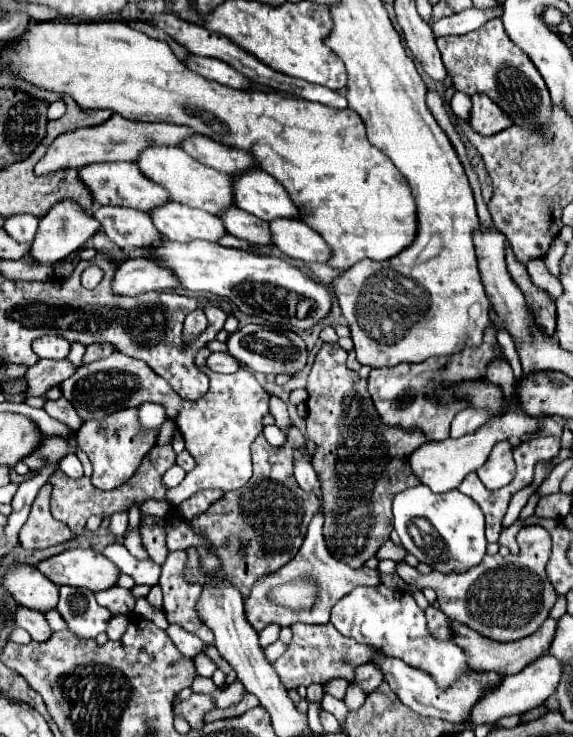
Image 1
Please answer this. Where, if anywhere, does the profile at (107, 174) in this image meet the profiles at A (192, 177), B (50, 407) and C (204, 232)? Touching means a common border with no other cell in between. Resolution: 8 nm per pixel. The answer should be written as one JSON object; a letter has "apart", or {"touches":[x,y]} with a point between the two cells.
{"A":{"touches":[152,181]},"B":"apart","C":{"touches":[158,204]}}

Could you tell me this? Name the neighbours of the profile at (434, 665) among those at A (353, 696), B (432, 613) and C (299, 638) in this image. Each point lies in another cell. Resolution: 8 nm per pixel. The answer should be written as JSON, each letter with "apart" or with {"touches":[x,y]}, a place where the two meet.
{"A":"apart","B":{"touches":[431,631]},"C":{"touches":[349,637]}}

